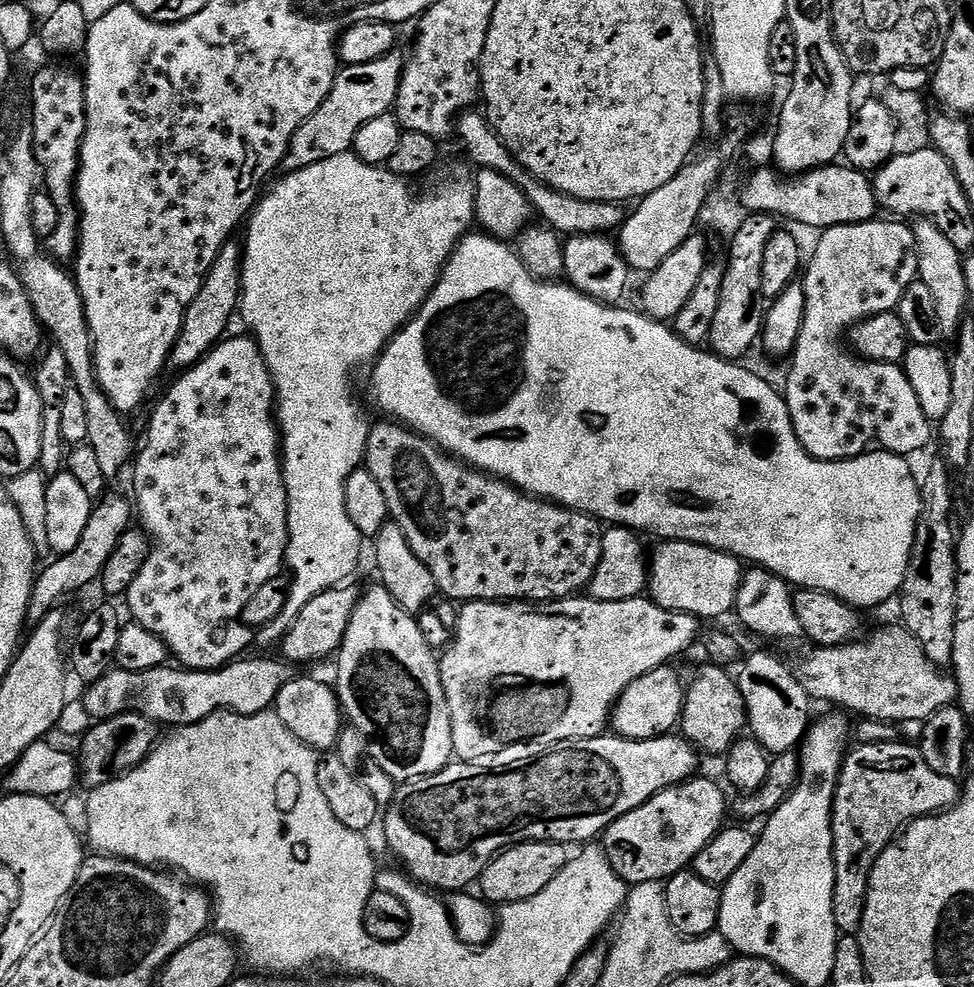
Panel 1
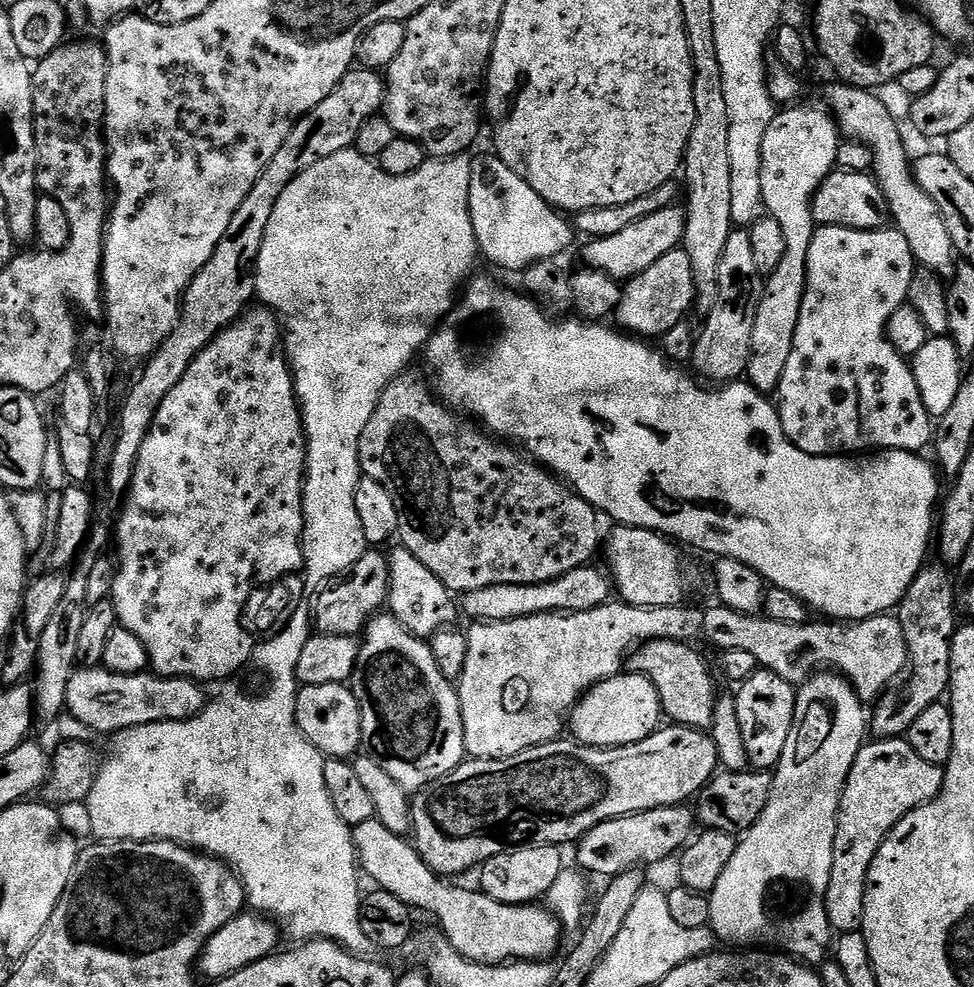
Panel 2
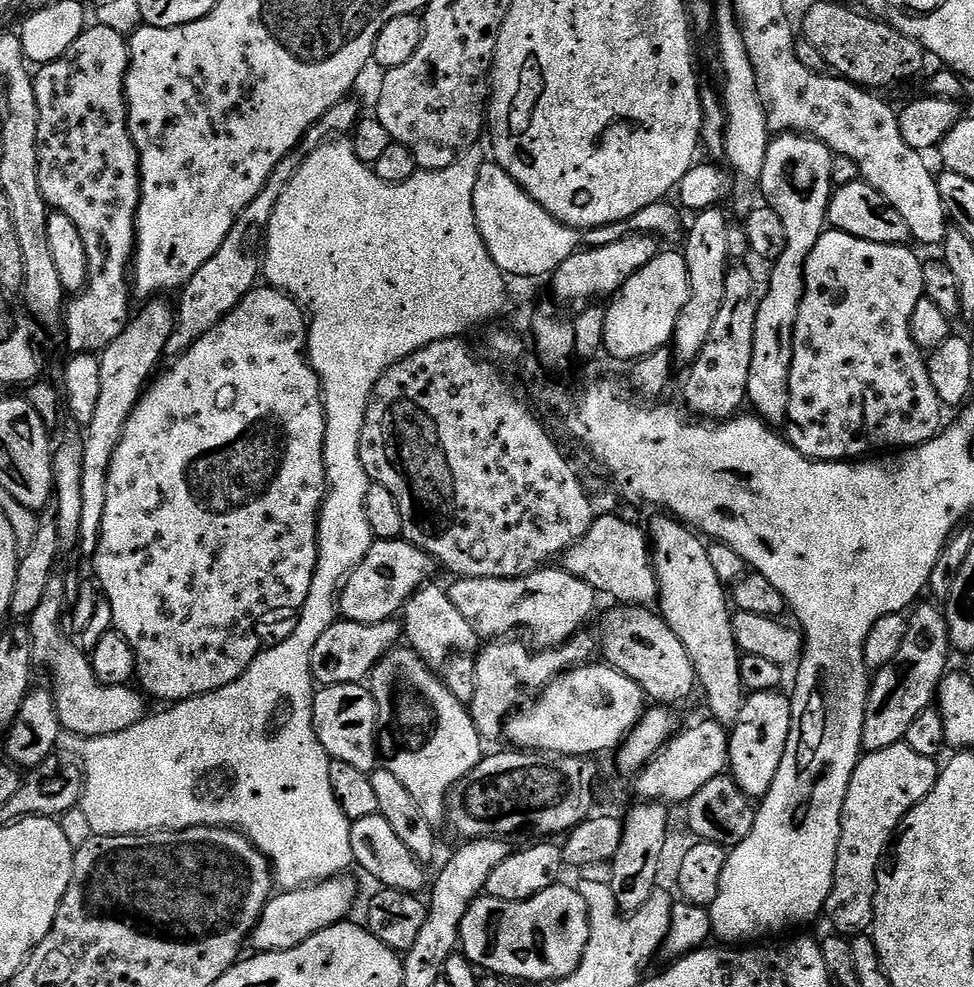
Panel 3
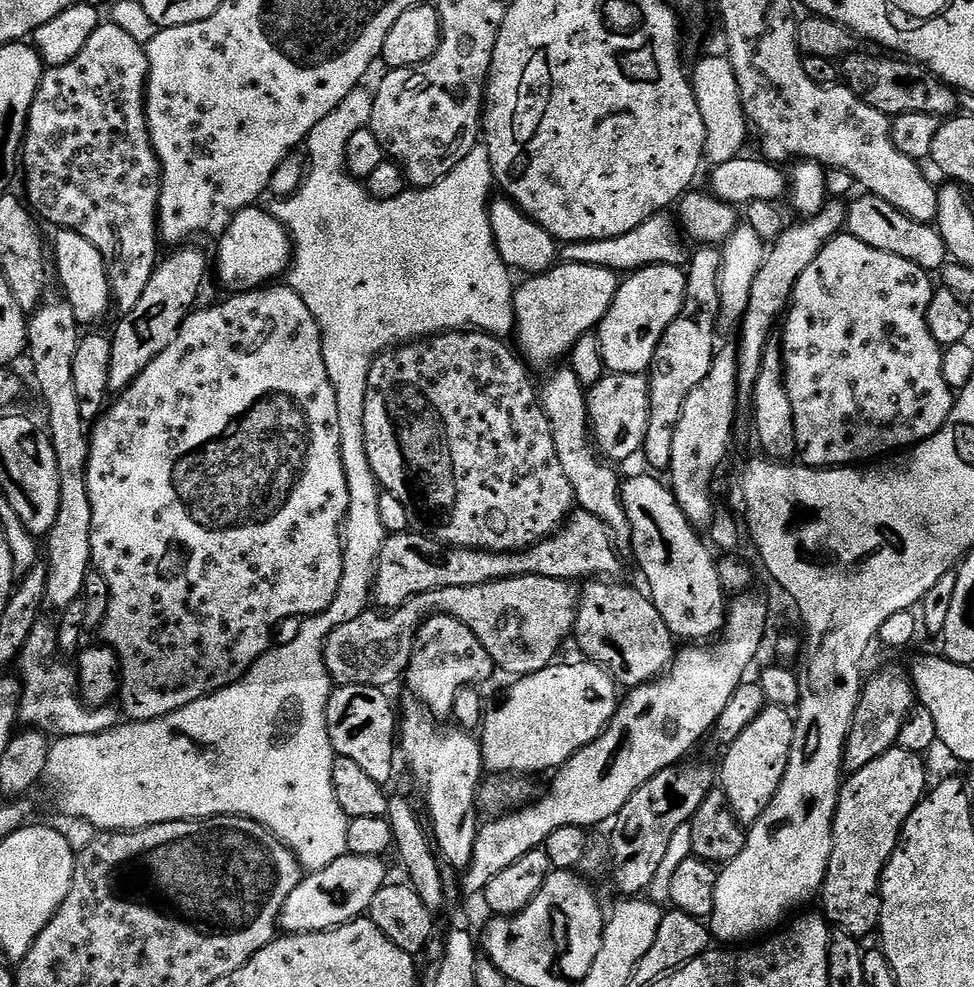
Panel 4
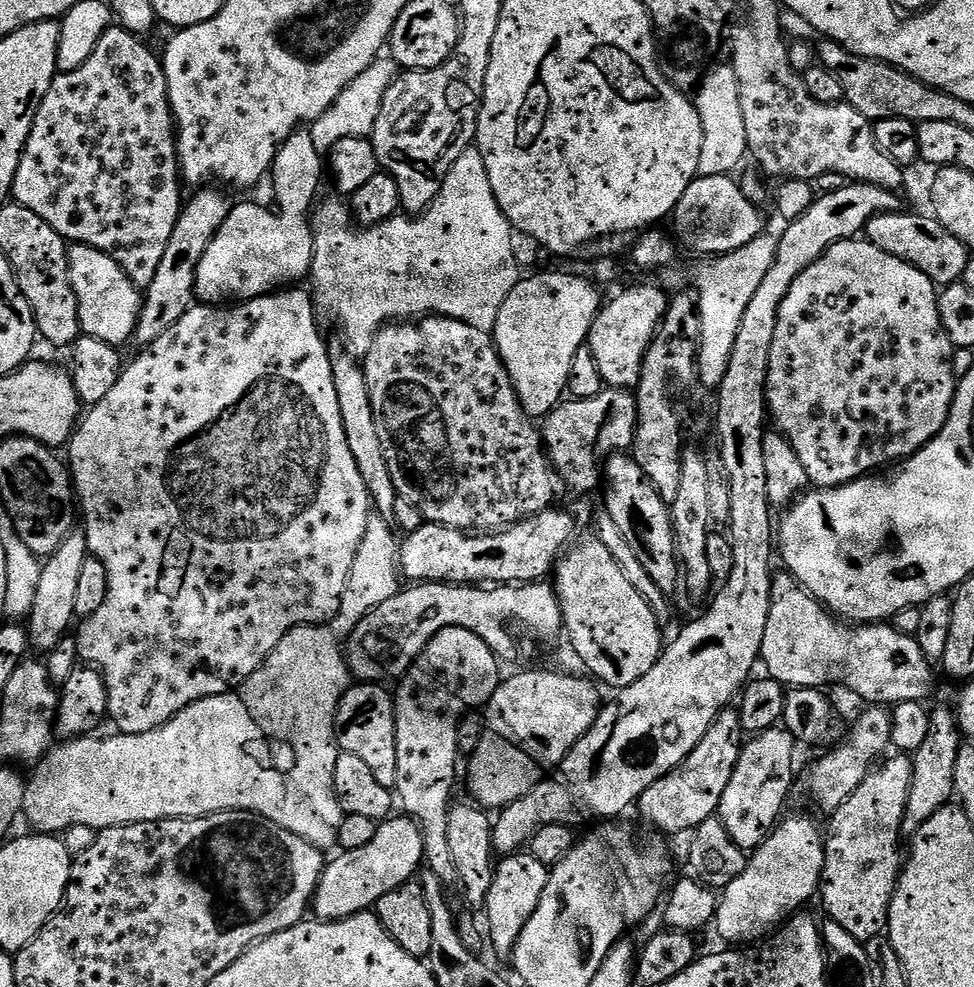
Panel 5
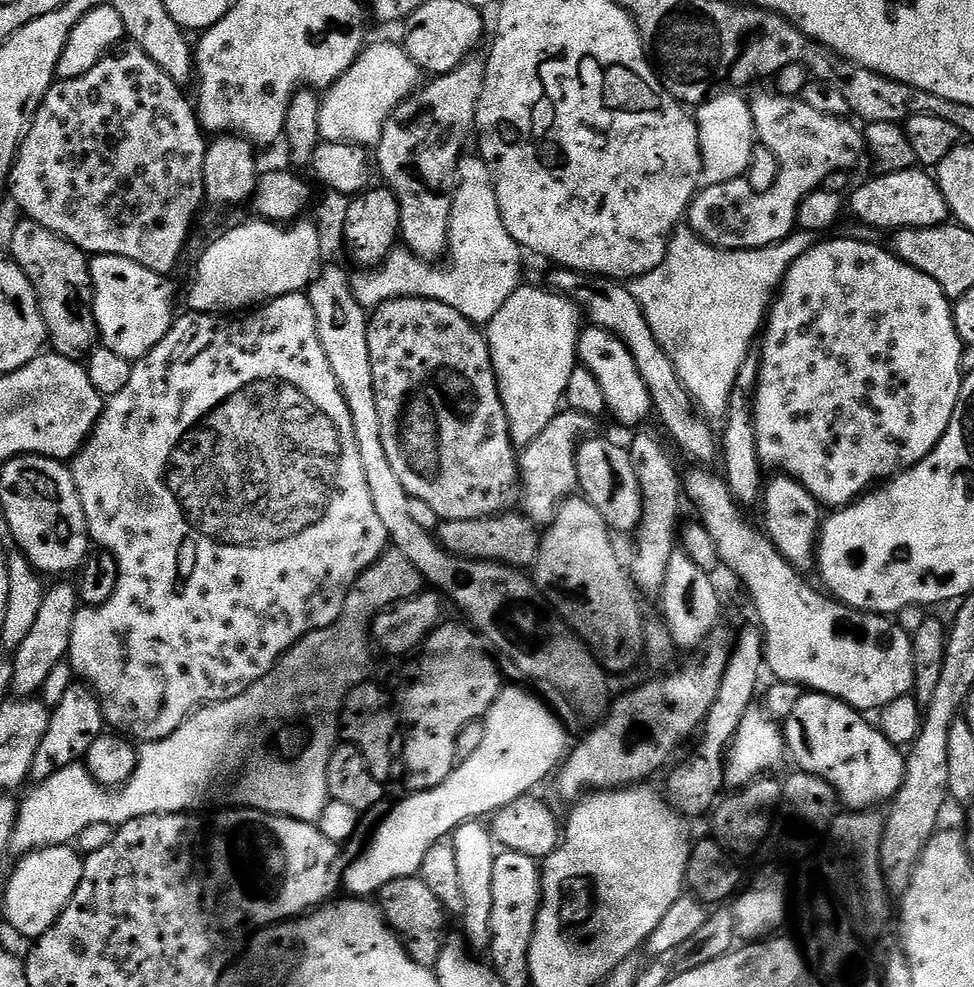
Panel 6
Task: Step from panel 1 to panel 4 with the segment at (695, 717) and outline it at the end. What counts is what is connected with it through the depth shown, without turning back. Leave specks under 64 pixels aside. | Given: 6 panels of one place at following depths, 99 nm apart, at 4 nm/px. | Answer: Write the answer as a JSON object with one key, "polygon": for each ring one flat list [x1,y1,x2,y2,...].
{"polygon":[[593,578,583,585,578,592,576,605,576,626,574,641,585,652,591,663,597,664,603,672,611,674,617,685,631,690,639,684,657,679,671,665,674,655,674,637,672,631,662,622,662,614,653,606,651,599,643,591,627,588,620,582,609,582,604,578]]}

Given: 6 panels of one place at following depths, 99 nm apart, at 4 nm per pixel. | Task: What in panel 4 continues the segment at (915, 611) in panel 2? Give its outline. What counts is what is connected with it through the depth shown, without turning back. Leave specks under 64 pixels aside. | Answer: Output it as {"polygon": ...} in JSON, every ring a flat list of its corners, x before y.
{"polygon":[[884,668,877,676,869,675,860,690,860,701,854,710,854,722,844,747,844,772,851,774,870,766,874,758,897,747,896,739,906,720,906,714,917,707,916,689,913,681,900,668]]}

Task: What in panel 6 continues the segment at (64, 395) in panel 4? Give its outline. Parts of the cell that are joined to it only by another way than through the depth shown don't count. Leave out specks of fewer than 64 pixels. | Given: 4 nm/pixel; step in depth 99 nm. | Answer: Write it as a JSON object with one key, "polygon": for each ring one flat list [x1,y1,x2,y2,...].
{"polygon":[[56,582,53,586,45,587,42,606,38,609,38,618,26,634,22,646,11,653,10,661,13,666,11,695,16,698,32,698,39,693,40,688,49,677,50,670,58,663,66,660,70,646,70,630,74,626,74,618,81,607,79,596,76,595,75,583]]}

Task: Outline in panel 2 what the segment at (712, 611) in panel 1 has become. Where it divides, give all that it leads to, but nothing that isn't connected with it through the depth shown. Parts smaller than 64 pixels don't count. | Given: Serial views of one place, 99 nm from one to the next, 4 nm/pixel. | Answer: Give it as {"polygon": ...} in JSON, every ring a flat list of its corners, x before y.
{"polygon":[[623,526,613,529,603,541,602,556,608,559,607,571,610,573,615,595,623,603,639,608,675,608,683,605,688,596,688,572,680,557,681,549,659,532]]}

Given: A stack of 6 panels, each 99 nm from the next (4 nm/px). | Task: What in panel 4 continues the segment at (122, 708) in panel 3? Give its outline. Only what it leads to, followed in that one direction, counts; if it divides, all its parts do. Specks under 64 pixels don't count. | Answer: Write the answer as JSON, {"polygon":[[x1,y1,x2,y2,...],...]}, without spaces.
{"polygon":[[46,618,37,621,26,639,26,644,22,646,19,666,22,698,18,720,21,725,38,728,49,738,102,734,116,727,118,717,115,707,88,708,81,700,76,669,59,650,57,625,53,621,50,622]]}

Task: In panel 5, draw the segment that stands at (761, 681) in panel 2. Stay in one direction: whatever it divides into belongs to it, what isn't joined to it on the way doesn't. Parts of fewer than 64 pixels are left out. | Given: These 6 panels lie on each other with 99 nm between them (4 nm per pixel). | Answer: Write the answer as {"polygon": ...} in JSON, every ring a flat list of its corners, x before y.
{"polygon":[[783,726,757,732,749,740,741,747,718,813,726,834,734,838,734,846,746,854,759,848,785,815,784,803,792,792,792,755,798,747,792,733]]}

